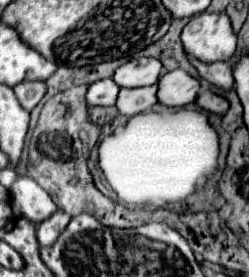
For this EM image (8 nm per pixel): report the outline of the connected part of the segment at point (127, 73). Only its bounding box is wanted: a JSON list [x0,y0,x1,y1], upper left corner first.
[112,57,162,87]

